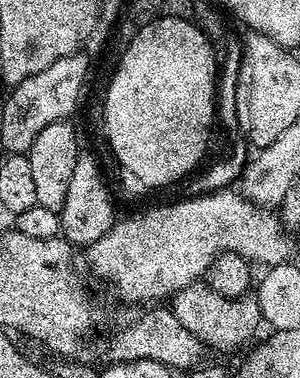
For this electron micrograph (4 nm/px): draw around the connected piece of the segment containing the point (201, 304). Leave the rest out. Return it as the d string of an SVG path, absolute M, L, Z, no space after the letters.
M195 282L179 290L172 297L171 307L175 318L179 318L179 322L183 322L183 326L187 326L187 330L191 330L191 334L195 334L202 345L208 349L218 348L221 352L229 352L245 343L263 324L261 311L252 295L246 294L240 300L223 298L223 294L211 291L203 282Z

